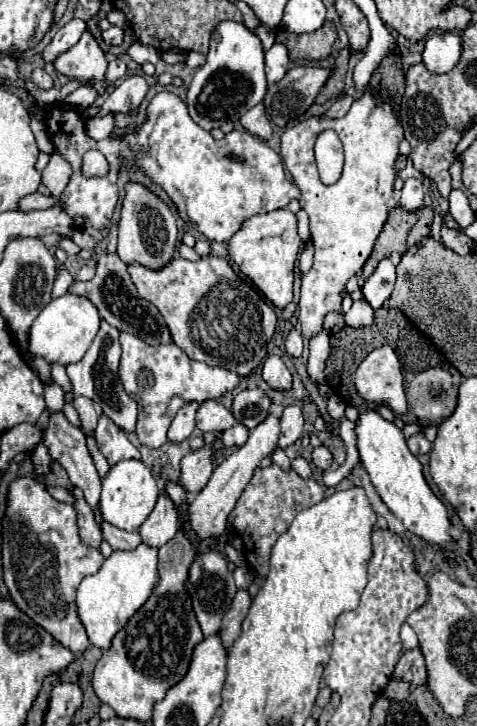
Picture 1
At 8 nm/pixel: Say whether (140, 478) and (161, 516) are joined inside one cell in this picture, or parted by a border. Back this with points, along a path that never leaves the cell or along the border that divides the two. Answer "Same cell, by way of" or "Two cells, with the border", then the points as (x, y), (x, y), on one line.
Two cells, with the border (139, 532), (142, 523), (146, 521), (148, 515), (150, 515), (150, 513), (152, 513), (152, 511), (154, 510), (159, 495)

